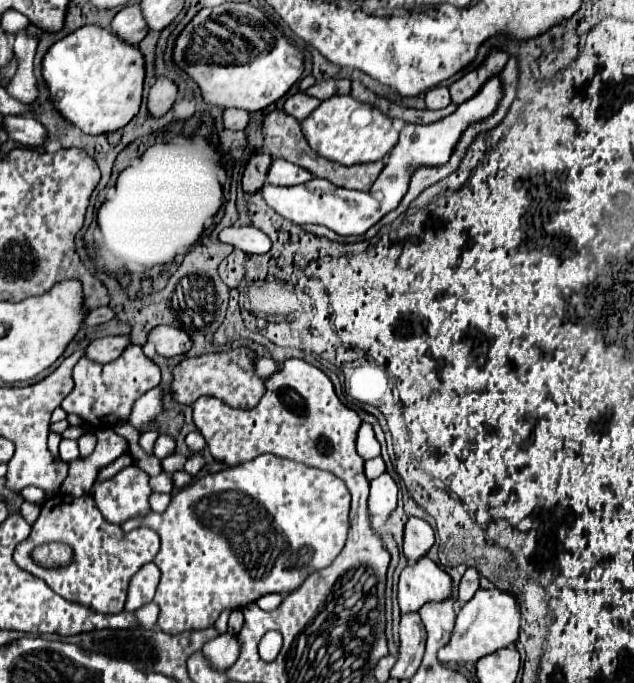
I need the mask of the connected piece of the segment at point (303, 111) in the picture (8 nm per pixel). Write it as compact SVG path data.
M294 94L294 96L290 96L288 100L286 100L286 104L284 104L284 112L286 114L290 114L290 116L294 116L298 122L302 122L304 118L308 118L310 116L310 112L314 110L314 108L318 108L318 100L316 98L310 98L310 96L306 96L306 94Z

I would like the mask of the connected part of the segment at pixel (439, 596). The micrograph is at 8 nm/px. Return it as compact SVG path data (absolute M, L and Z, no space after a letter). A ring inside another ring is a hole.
M428 556L408 564L398 582L398 604L402 614L418 612L428 602L452 598L452 578Z

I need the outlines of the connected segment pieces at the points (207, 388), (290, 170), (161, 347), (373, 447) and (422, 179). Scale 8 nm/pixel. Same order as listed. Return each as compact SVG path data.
M234 348L228 352L216 354L202 354L194 358L184 358L172 370L172 398L178 404L194 404L200 396L214 396L228 402L234 408L248 408L258 404L266 386L264 378L254 372L256 354L250 348Z
M274 160L266 176L266 182L272 186L296 186L308 180L312 180L312 174L308 170L286 160Z
M156 326L150 332L148 342L152 342L156 346L156 352L160 356L166 356L166 358L186 354L192 348L190 334L174 328L174 326Z
M362 422L358 428L358 438L356 438L356 450L364 460L370 460L374 456L380 456L380 444L374 436L374 430L368 422Z
M452 156L450 158L450 162L446 162L446 166L422 166L422 168L418 168L418 170L414 170L414 174L412 174L412 178L410 178L410 190L406 192L406 198L402 198L402 202L400 202L400 210L404 212L406 208L408 208L408 204L420 194L420 192L424 192L428 186L432 186L434 182L438 182L438 180L442 180L442 178L446 178L448 174L452 174L454 170L456 170L456 164L458 160L456 160L456 156Z

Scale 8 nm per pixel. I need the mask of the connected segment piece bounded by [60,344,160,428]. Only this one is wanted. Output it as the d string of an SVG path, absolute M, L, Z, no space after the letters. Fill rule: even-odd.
M130 344L118 356L118 360L114 360L110 364L96 364L96 362L90 362L88 358L82 358L76 364L72 376L74 376L74 390L62 400L60 406L66 412L78 414L84 422L88 422L94 428L106 428L106 426L112 428L118 420L126 420L130 416L132 404L142 394L146 394L148 390L158 386L160 368L144 356L140 346Z

